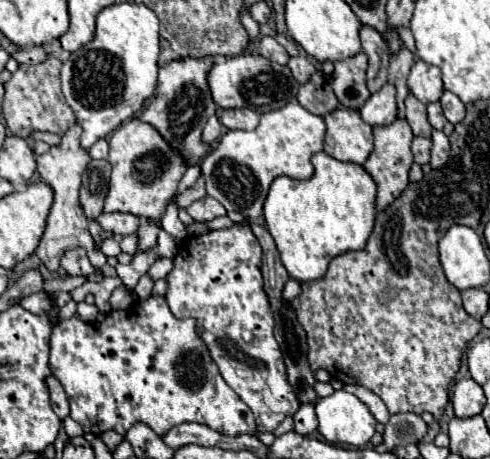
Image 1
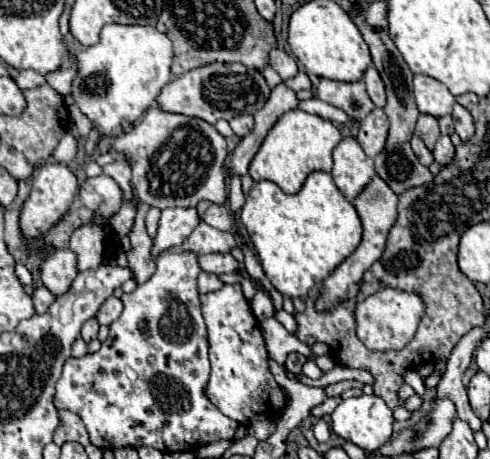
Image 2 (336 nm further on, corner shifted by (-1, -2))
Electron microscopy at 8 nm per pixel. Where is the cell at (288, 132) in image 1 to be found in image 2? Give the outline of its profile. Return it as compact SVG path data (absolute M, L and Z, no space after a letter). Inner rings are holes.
M300 108L288 110L278 118L278 122L266 134L260 150L256 152L256 156L248 166L248 174L254 182L270 180L278 184L286 194L296 194L310 172L314 170L330 172L332 150L340 140L342 136L330 120L324 120L316 114L308 114Z

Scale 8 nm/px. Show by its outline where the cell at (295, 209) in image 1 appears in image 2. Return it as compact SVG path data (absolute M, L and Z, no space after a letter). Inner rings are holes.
M312 172L298 194L282 192L274 182L256 182L240 212L264 274L288 298L306 298L360 244L362 224L352 202L340 194L328 172Z

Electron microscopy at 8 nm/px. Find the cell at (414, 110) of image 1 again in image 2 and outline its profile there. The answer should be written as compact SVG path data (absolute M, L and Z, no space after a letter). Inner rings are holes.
M420 114L418 122L416 122L416 134L424 140L424 144L432 150L436 140L440 138L440 130L438 130L438 120L430 114Z

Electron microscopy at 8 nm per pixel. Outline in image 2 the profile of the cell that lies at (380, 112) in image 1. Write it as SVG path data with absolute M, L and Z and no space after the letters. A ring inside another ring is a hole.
M374 108L364 120L360 120L356 138L368 156L376 156L378 152L382 152L386 136L388 136L388 118L382 108Z

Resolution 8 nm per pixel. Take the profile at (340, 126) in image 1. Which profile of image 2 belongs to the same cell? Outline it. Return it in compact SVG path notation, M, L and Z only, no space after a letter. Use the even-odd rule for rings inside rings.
M342 138L340 144L334 148L332 156L334 166L330 174L340 192L352 202L376 174L374 160L366 156L356 138Z

